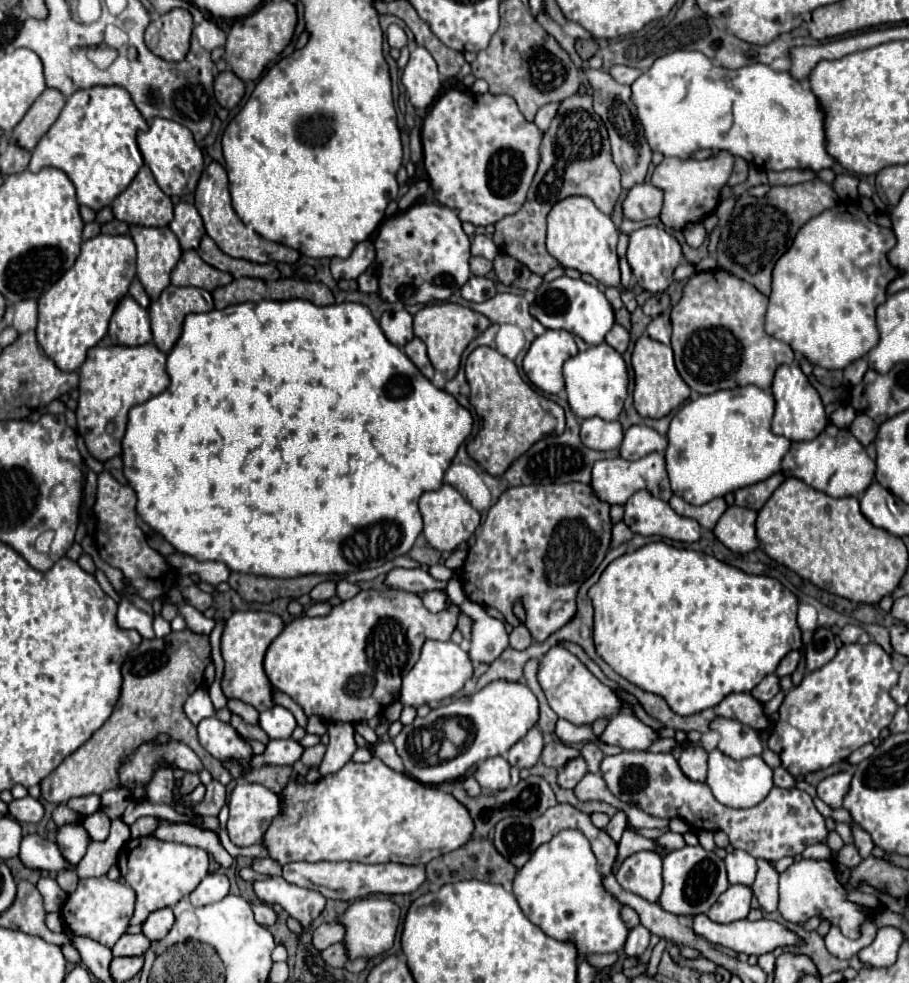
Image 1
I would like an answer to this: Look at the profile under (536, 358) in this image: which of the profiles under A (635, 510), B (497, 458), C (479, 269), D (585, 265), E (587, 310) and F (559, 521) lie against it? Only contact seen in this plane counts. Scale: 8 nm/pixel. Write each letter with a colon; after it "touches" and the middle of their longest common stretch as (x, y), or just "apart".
A: apart
B: touches (539, 391)
C: apart
D: apart
E: touches (561, 329)
F: apart

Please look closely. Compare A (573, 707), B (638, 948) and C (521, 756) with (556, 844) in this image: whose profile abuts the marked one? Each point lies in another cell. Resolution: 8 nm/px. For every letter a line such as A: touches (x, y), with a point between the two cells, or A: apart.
A: apart
B: touches (626, 939)
C: apart

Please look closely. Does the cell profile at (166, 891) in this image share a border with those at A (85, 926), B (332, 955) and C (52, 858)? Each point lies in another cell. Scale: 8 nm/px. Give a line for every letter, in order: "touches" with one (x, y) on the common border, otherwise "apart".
A: touches (135, 897)
B: apart
C: apart

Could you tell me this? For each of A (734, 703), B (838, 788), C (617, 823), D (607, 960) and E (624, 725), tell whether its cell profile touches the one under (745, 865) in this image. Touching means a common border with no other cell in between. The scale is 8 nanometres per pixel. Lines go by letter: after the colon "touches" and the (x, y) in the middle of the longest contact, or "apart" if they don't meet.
A: apart
B: apart
C: apart
D: apart
E: apart

